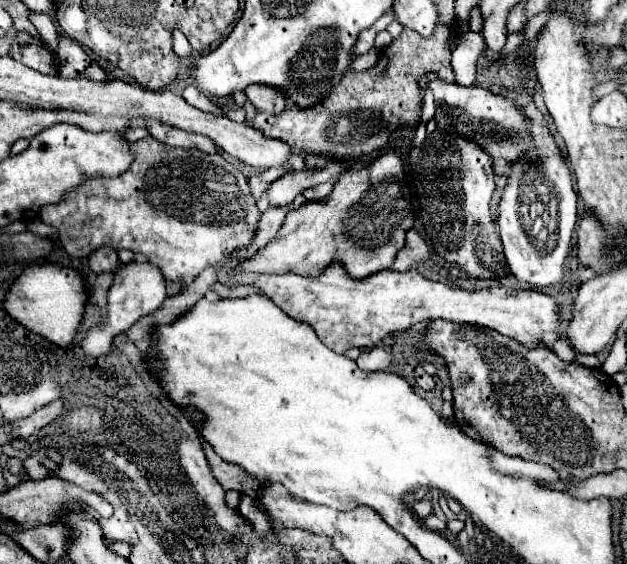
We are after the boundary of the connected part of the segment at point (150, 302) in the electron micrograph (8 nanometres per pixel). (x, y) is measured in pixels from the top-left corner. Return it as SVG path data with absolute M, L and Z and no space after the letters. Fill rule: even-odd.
M125 264L123 270L119 270L119 274L115 274L113 286L109 288L107 294L107 318L101 326L93 326L91 330L87 330L85 338L81 340L81 350L85 352L85 356L91 358L101 358L105 354L109 354L113 338L121 332L125 332L135 320L139 320L141 316L147 316L151 312L155 312L165 298L165 278L161 276L159 268L151 266L151 264Z

